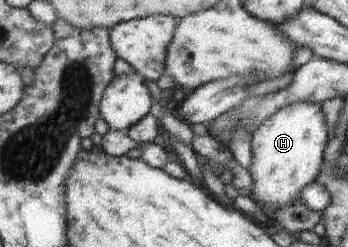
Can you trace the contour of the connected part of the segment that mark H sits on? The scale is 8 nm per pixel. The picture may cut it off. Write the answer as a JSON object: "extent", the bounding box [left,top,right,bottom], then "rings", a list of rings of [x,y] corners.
{"extent":[248,103,328,217],"rings":[[[295,103],[259,124],[250,138],[254,159],[248,171],[254,185],[250,190],[253,201],[266,217],[271,217],[268,215],[270,213],[275,215],[279,207],[295,205],[301,199],[301,191],[316,182],[328,141],[325,115],[318,103]]]}

